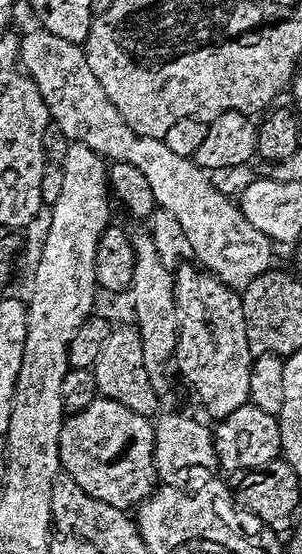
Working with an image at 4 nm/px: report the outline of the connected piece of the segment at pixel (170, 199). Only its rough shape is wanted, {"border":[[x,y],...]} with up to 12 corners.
{"border":[[34,29],[18,65],[54,125],[141,168],[194,261],[242,292],[276,247],[192,159],[135,135],[82,45]]}

